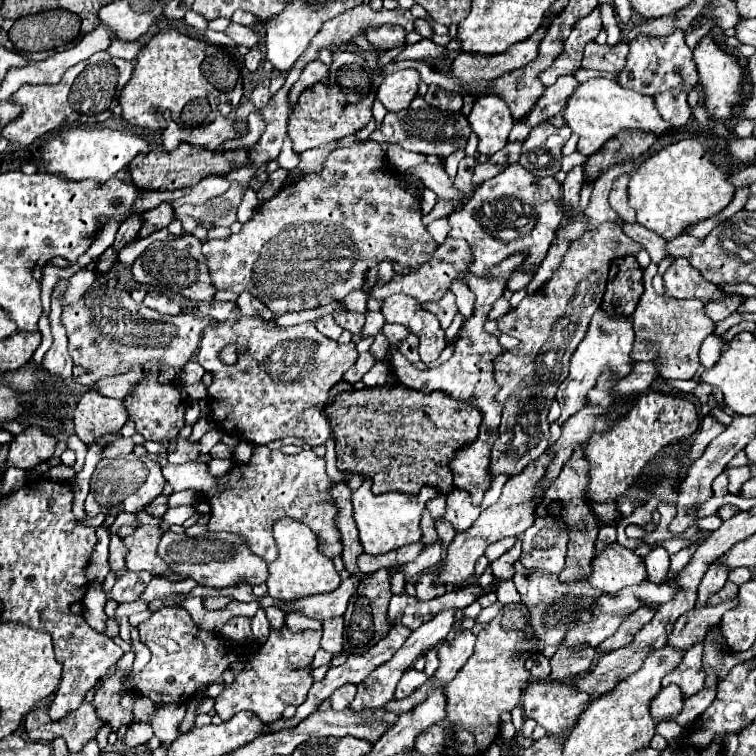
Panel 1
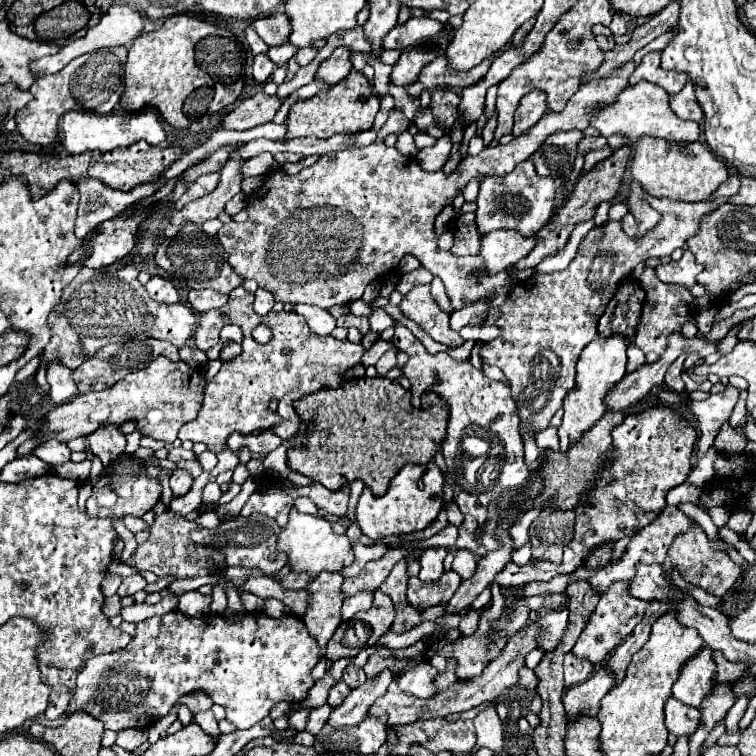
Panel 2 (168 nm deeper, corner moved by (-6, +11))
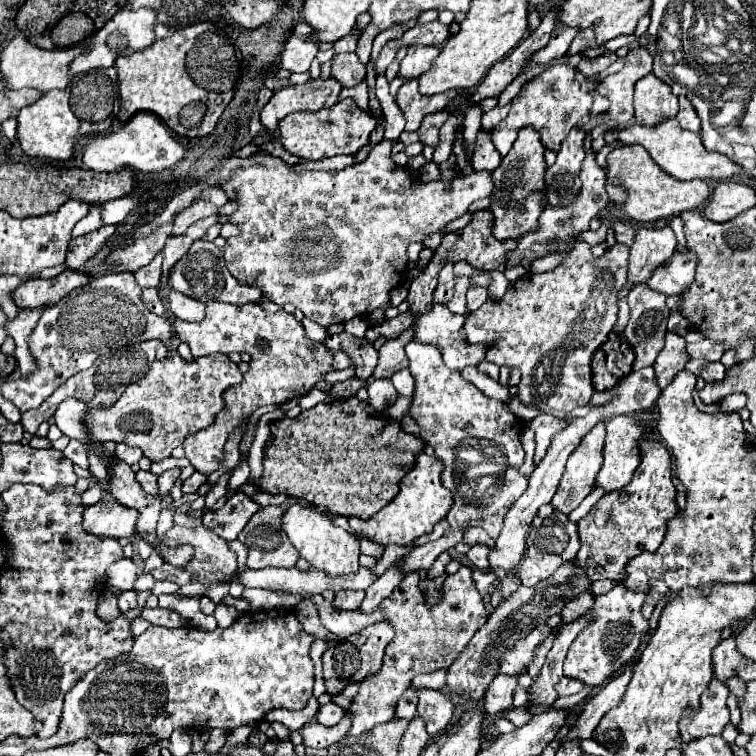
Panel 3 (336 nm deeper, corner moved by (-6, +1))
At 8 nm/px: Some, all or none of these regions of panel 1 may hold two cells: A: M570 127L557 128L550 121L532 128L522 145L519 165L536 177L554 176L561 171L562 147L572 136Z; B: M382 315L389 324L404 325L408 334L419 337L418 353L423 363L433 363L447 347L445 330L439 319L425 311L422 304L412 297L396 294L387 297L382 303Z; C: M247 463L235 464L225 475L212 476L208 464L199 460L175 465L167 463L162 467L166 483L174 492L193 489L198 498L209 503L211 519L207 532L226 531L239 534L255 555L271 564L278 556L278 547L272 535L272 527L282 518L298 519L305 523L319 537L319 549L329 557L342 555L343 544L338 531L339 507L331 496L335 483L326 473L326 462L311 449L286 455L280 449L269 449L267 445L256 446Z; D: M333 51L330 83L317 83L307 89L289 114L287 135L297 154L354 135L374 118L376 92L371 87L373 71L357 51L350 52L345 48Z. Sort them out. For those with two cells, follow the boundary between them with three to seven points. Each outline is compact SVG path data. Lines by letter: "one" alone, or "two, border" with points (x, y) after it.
A: one
B: one
C: one
D: one

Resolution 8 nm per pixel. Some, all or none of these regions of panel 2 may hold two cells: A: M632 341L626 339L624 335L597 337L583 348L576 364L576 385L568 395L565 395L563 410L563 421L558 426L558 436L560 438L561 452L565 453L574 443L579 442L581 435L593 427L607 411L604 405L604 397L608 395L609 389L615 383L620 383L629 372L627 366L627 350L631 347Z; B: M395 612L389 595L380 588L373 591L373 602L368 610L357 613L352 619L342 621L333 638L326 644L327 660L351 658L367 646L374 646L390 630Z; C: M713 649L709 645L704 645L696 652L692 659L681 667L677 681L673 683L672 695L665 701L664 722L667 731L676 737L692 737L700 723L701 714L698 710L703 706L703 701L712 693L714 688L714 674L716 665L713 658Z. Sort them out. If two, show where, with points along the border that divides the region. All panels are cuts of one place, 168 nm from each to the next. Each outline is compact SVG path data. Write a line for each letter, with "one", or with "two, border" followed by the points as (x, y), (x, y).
A: one
B: one
C: two, border (671, 695), (675, 695), (682, 702), (697, 709)

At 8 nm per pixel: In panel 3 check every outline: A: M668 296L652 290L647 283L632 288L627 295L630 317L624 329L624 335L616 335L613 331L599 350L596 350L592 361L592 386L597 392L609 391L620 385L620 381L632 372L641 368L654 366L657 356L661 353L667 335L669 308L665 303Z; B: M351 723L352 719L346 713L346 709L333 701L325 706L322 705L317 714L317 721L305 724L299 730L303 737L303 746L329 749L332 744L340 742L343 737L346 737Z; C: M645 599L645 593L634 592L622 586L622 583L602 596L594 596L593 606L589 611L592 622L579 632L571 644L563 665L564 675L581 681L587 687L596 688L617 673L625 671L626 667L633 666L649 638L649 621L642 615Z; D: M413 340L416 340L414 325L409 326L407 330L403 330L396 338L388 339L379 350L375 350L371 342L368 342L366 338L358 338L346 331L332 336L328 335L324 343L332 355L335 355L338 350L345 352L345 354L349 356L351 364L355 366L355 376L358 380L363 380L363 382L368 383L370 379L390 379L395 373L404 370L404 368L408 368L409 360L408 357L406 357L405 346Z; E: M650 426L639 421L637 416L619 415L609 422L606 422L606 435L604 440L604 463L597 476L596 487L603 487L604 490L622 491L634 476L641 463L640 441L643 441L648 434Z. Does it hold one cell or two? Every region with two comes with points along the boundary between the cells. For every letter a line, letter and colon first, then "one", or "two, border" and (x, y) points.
A: two, border (624, 335), (626, 343), (634, 353), (634, 359), (631, 364), (632, 369)
B: two, border (346, 714), (334, 725), (328, 726), (316, 722)
C: one
D: two, border (378, 350), (377, 362), (371, 374), (372, 378)
E: one

